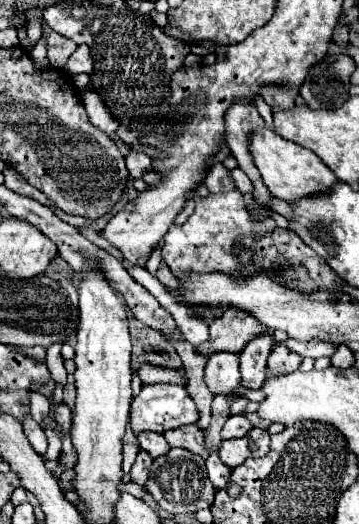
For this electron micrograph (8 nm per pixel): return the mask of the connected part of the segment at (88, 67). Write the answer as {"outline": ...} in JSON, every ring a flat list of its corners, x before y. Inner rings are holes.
{"outline":[[79,45,77,51,71,55,71,59,65,65,65,71,69,75,77,75,77,73,91,73,93,71,93,59,89,53,87,45]]}

